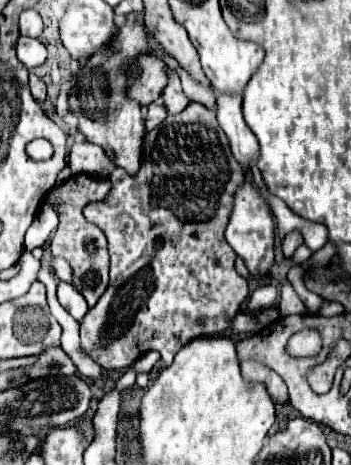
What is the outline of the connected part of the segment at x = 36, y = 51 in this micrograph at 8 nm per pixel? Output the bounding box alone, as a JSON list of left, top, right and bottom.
[16,36,46,68]

